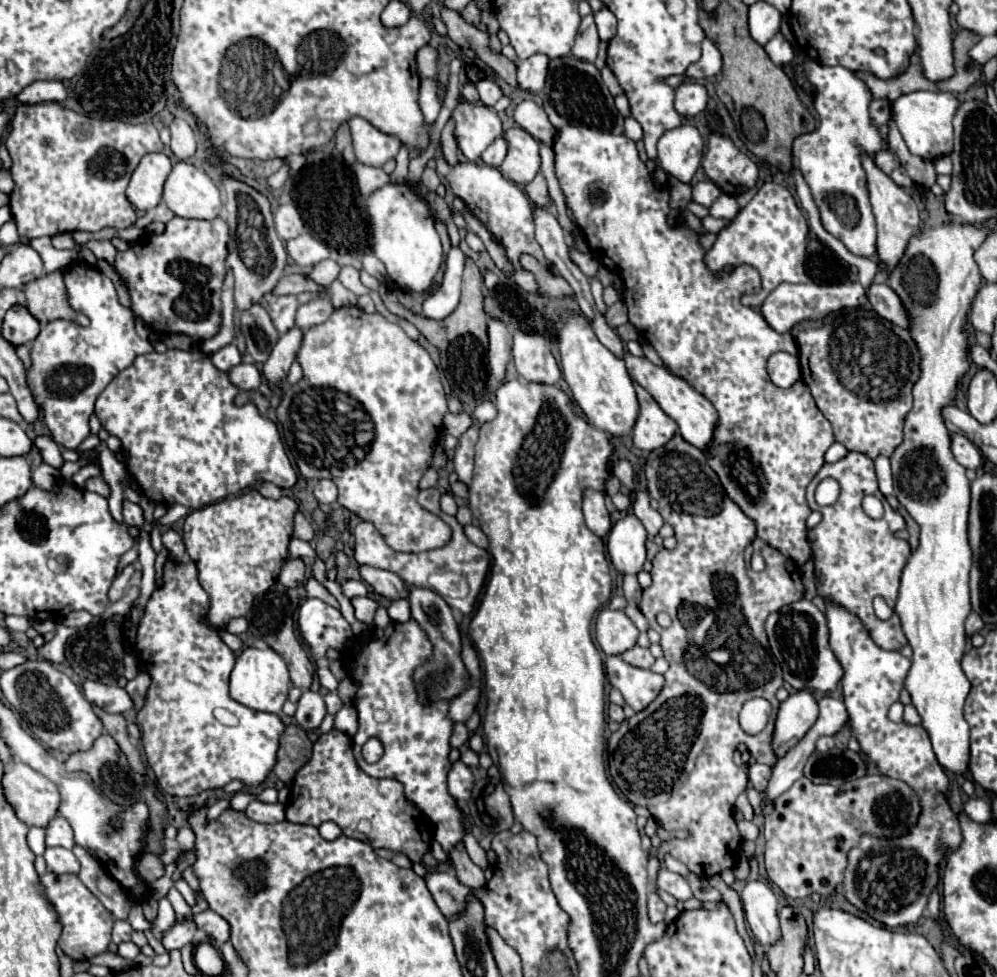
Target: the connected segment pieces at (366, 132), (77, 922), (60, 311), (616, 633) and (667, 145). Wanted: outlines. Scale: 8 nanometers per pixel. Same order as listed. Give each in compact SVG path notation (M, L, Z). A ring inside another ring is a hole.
M356 116L348 122L348 126L352 132L354 154L356 154L358 162L380 168L382 164L386 164L388 160L392 160L398 154L400 142L396 142L396 138L392 138L388 134L382 134L364 118Z
M48 872L48 874L40 876L40 882L46 888L46 896L54 904L58 918L62 922L60 948L72 960L88 960L96 954L106 952L108 944L110 944L110 932L114 926L114 918L102 906L102 902L80 882L80 878L76 874L52 874L52 872Z
M64 270L48 272L46 276L24 284L24 294L28 310L40 320L40 324L48 324L56 318L74 320L82 326L87 326L90 322L84 314L72 310L72 306L68 304Z
M602 608L596 618L596 640L604 654L622 654L636 646L638 630L622 610Z
M678 126L676 130L668 130L658 142L658 162L680 182L690 182L700 166L700 153L705 142L698 128L694 126Z

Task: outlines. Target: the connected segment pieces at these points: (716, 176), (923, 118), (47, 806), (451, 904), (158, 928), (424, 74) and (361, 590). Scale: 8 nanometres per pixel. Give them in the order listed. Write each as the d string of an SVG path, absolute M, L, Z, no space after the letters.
M714 132L710 136L702 156L702 168L706 176L730 196L754 188L758 180L756 164L736 150L734 142L724 132Z
M910 92L902 94L892 102L892 114L898 122L900 134L910 150L910 154L922 156L926 160L936 160L952 152L952 118L958 110L958 98L944 92Z
M14 764L4 774L4 796L14 806L16 816L28 826L46 828L56 816L60 794L54 782L26 764Z
M428 870L424 876L424 882L440 908L440 912L450 920L466 906L466 896L470 894L470 888L464 886L454 872L440 872L440 870Z
M160 898L158 902L160 902L158 918L152 922L152 924L154 924L152 932L154 932L154 936L160 940L160 938L162 938L160 932L166 932L166 930L174 924L174 910L172 910L172 904L170 904L166 898Z
M422 46L416 54L420 78L432 78L436 74L436 62L438 62L438 50L432 46Z
M348 580L348 582L344 584L344 594L346 594L348 598L366 596L366 594L368 594L368 586L366 586L364 582L360 582L360 580Z

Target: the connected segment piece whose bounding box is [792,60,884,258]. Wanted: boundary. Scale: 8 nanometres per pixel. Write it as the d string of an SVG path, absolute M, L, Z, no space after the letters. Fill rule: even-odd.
M808 60L804 64L804 70L806 70L808 80L816 86L814 108L816 108L816 112L820 112L820 126L808 134L800 134L792 142L792 154L796 158L800 156L798 166L804 174L806 184L810 186L812 198L818 206L820 220L822 220L822 226L826 228L826 232L836 236L852 254L872 258L876 254L876 220L874 220L872 206L870 206L866 172L864 172L862 160L860 160L864 154L876 154L884 146L884 138L878 132L878 128L872 124L870 112L868 112L868 106L872 102L872 94L870 94L868 86L852 70L848 70L844 66L830 68L830 66L818 64L814 60Z

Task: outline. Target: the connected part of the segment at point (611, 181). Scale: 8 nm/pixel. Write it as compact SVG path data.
M562 126L556 132L552 150L566 204L586 238L590 254L624 280L624 304L630 324L654 346L658 356L678 378L686 380L718 410L720 422L706 458L720 476L726 494L756 522L762 540L780 550L794 566L802 566L810 558L810 544L806 538L806 518L810 516L806 486L824 466L824 452L834 442L834 434L804 382L782 390L768 378L768 356L774 352L798 354L798 348L790 334L776 334L758 310L740 304L742 294L760 290L758 272L752 266L738 266L734 274L716 278L704 266L704 248L698 244L698 236L686 226L668 226L666 214L670 194L662 194L654 186L646 164L638 158L636 144L624 134L615 135L586 126Z

